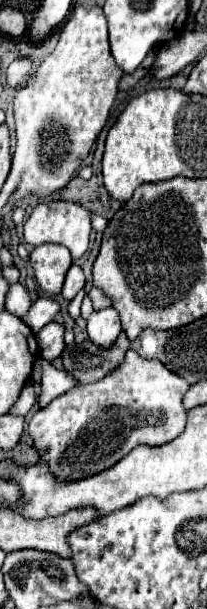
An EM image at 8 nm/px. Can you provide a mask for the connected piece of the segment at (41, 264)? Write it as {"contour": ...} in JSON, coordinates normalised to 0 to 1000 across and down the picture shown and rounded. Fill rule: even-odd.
{"contour":[[[217,399],[150,412],[150,438],[188,471],[237,484],[275,484],[343,438],[343,419],[304,402]]]}

